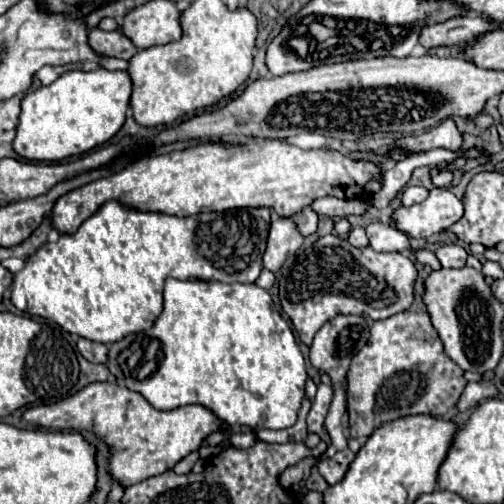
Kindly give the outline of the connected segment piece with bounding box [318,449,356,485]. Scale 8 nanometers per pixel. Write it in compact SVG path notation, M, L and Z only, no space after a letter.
M350 449L338 451L338 453L334 453L332 457L322 459L322 461L318 463L318 471L320 471L320 475L326 479L326 483L328 483L328 485L338 483L338 481L346 475L348 465L352 463L352 459L354 459L354 457L356 457L356 455L354 455Z

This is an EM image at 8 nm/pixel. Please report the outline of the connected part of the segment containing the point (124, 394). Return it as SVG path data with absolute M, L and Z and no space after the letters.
M90 383L68 399L26 409L22 419L30 425L52 431L92 431L110 447L108 473L122 487L172 469L188 453L196 451L206 435L218 431L222 425L220 419L202 405L158 411L140 393L114 383Z

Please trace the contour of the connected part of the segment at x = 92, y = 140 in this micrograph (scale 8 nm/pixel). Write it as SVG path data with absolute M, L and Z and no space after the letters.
M102 67L96 71L68 71L52 85L40 87L22 99L22 115L16 127L16 139L12 143L14 151L30 161L62 161L72 155L88 153L94 147L110 141L120 131L126 119L130 93L132 81L128 71L108 71Z

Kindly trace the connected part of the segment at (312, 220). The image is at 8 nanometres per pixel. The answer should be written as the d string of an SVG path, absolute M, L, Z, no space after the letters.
M308 205L308 207L304 207L300 213L294 213L294 223L296 223L296 227L298 227L298 231L307 237L317 231L318 228L318 215L316 215L316 211Z

